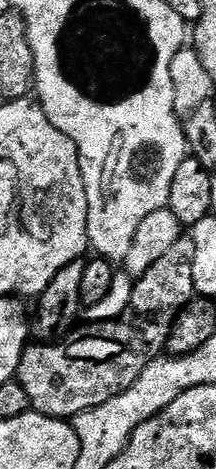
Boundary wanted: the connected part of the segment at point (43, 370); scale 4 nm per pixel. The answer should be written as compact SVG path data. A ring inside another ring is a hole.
M188 237L176 241L171 245L148 269L148 273L137 276L132 289L130 307L124 309L119 319L109 319L103 323L90 323L86 327L79 326L61 341L43 343L34 341L27 346L20 357L17 380L24 385L24 393L28 393L31 408L42 415L53 419L73 420L74 416L92 409L96 405L104 405L104 401L112 401L120 393L124 393L144 373L144 369L153 359L159 358L166 351L166 342L170 336L174 322L178 319L178 312L183 311L195 298L194 282L192 281L192 260L196 258L196 245Z

